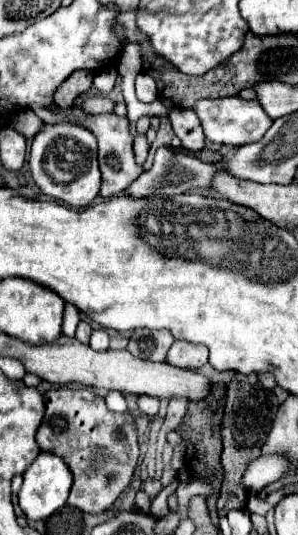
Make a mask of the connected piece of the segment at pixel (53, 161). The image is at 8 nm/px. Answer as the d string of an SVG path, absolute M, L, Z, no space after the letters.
M46 123L42 127L42 131L34 137L32 143L32 151L30 151L30 173L34 183L40 187L42 193L46 193L52 199L64 201L72 207L86 207L94 201L94 197L100 191L100 169L98 169L98 143L96 137L78 125L66 125L66 123L58 123L58 125L50 125Z

